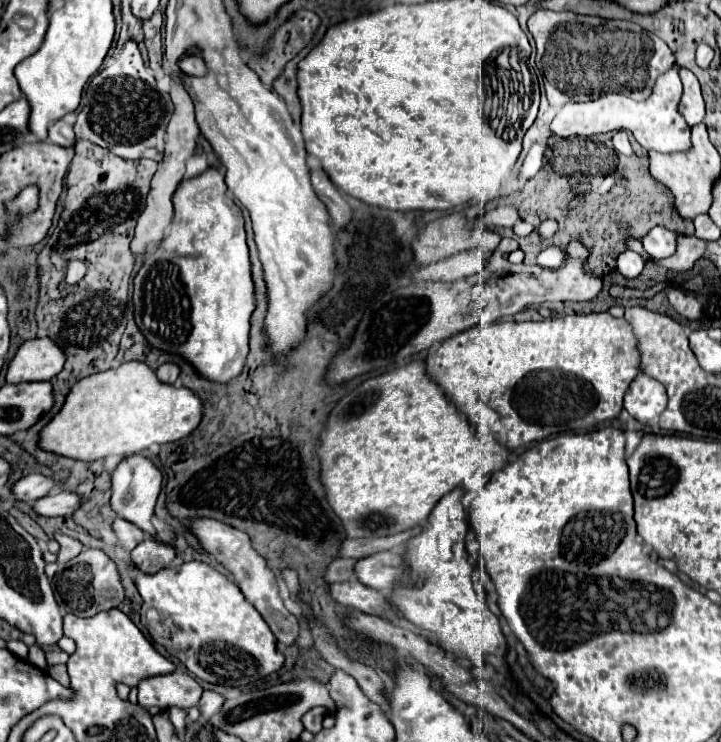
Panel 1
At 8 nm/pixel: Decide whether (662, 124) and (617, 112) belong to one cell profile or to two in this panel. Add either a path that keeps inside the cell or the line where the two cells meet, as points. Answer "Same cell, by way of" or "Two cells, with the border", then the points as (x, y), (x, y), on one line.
Same cell, by way of (660, 126)

